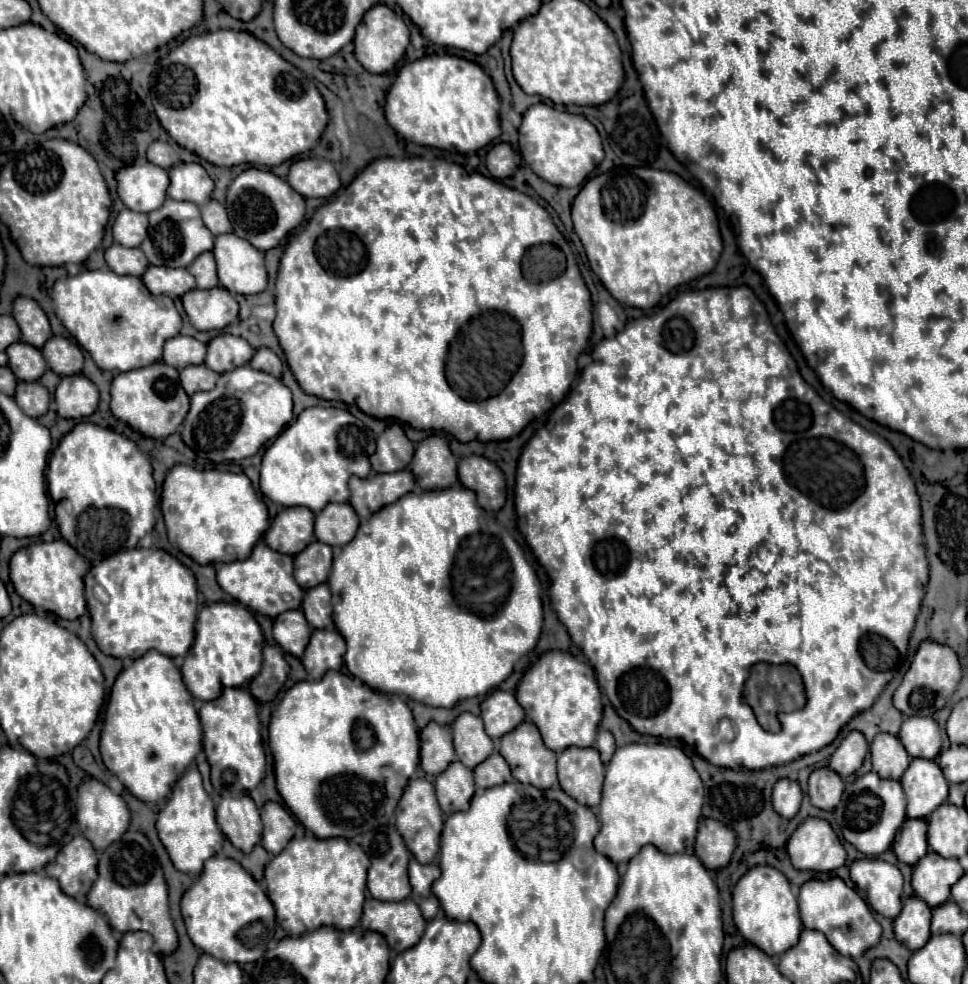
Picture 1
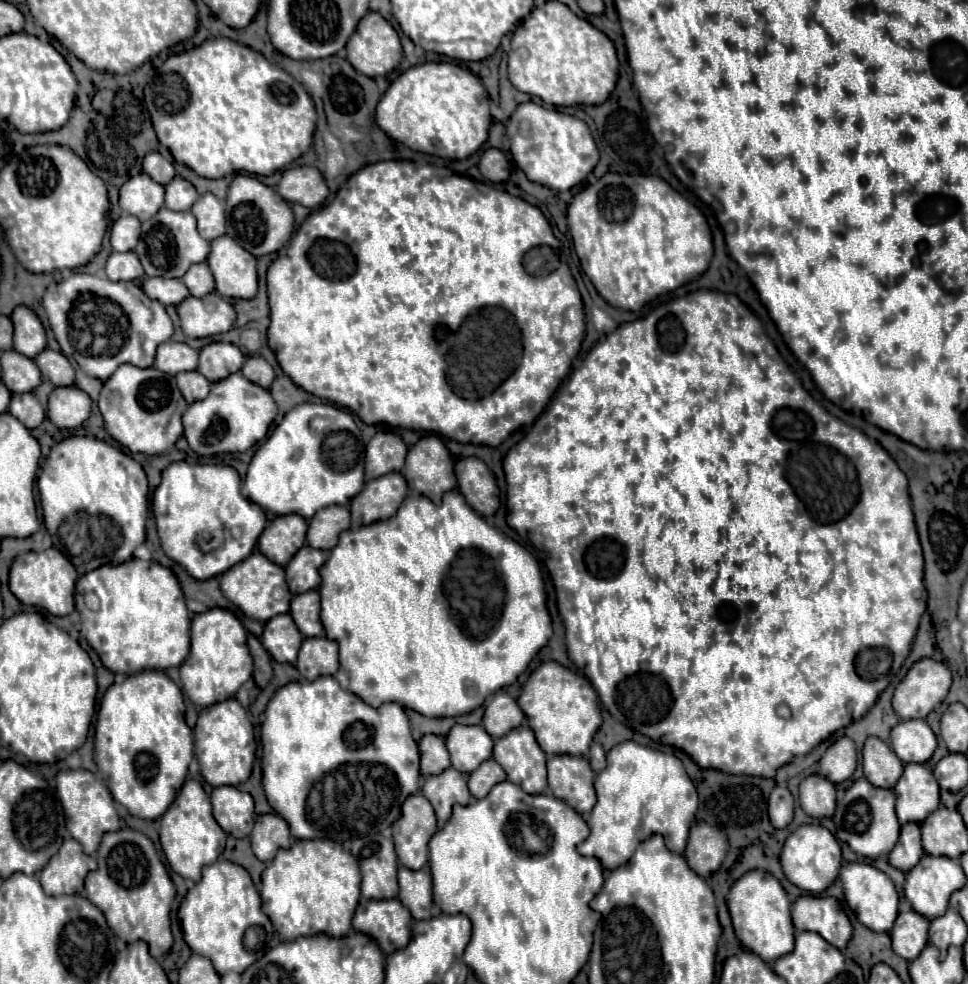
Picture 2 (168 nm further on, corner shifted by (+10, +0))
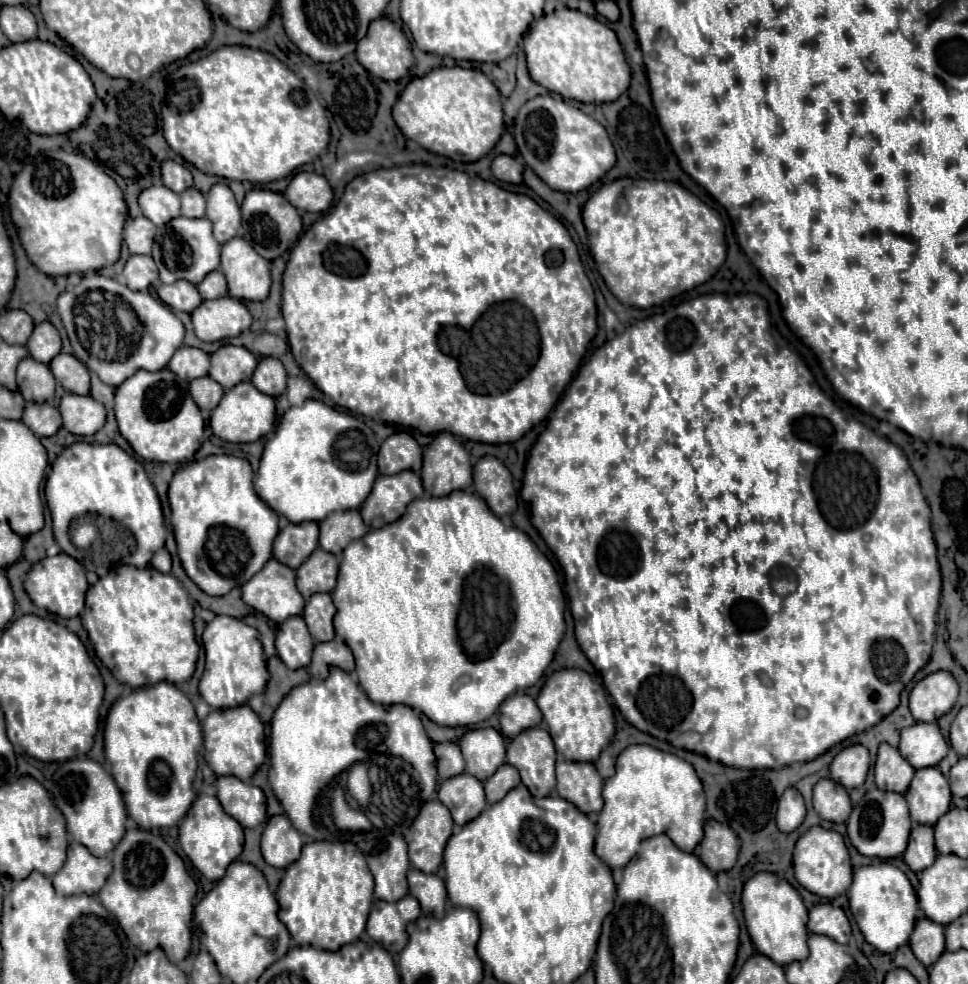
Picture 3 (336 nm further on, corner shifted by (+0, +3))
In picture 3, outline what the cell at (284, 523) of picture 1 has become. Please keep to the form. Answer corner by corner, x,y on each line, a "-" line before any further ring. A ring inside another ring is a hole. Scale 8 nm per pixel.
302,522
298,526
288,524
274,540
274,558
284,566
298,568
318,548
318,524

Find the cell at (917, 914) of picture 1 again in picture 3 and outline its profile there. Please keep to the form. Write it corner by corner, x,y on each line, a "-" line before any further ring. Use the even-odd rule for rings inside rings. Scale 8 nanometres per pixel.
928,918
918,920
914,926
914,934
910,936
910,948
924,966
932,966
946,950
944,948
944,926
930,922

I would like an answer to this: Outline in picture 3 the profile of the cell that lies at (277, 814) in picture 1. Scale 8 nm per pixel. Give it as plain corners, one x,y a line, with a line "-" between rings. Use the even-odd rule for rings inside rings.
280,814
272,816
262,832
262,856
274,868
286,868
296,862
302,852
302,836
290,820

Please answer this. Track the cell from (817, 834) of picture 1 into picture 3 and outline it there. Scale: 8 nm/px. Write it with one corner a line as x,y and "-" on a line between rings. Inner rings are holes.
820,826
810,828
796,842
794,874
796,874
796,880
808,892
812,892
820,898
836,898
836,896
844,894
852,882
852,864
850,864
850,854
844,844
844,838
834,830
824,830

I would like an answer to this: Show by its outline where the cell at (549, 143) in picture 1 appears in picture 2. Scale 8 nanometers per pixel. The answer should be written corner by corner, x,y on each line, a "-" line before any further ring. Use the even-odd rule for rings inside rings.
522,103
516,107
506,127
506,137
510,141
512,159
526,177
556,191
572,189
584,181
598,163
598,147
584,121
554,109
544,109
536,103

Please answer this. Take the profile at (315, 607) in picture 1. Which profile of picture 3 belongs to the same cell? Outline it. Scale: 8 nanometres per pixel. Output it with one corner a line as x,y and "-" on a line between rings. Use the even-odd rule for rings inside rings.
314,594
314,598
306,602
304,622
316,642
328,642
334,638
334,626
332,626
334,614
336,606
330,594

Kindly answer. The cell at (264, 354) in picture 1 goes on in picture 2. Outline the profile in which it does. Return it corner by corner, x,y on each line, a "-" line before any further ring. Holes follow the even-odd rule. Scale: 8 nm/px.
250,355
242,367
242,375
264,389
270,389
274,379
274,369
262,355

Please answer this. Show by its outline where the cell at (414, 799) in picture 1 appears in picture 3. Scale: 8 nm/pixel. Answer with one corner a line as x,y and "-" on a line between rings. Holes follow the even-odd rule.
438,800
426,802
414,820
414,826
410,826
406,832
410,864
416,870
434,874
442,864
444,848
452,836
452,828
454,822
450,810
446,810
446,806
442,806

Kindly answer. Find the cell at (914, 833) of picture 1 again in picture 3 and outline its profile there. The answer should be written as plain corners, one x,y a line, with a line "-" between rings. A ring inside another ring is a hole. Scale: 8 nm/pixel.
914,826
908,848
904,852
904,862
908,864
910,870
920,872
926,866
930,866
934,858
936,858
936,846
932,826

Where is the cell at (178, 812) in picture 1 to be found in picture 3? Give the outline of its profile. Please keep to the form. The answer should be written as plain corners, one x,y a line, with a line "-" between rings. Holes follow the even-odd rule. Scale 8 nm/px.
200,794
190,808
190,814
180,822
180,846
184,854
190,858
190,862
208,878
208,880
220,880
222,874
226,874
226,866
234,860
238,860
242,846
244,846
244,830
242,826
230,818
216,796

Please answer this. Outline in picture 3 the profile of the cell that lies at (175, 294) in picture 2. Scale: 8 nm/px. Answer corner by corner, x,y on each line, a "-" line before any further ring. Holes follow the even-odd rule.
174,282
174,284
160,284
158,296
164,304
168,304
172,310
192,312
202,304
202,296
198,294
196,286
190,282

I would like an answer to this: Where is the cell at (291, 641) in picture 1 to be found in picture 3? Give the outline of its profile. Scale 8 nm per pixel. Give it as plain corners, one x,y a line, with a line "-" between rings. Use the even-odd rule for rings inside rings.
300,616
288,618
278,626
276,650
288,668
306,668
312,658
314,640

